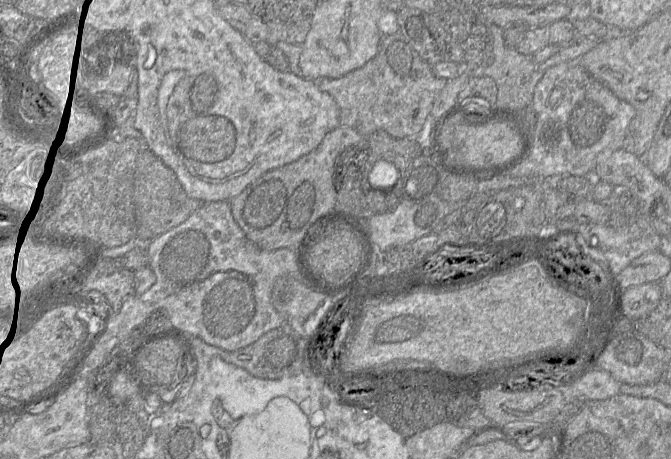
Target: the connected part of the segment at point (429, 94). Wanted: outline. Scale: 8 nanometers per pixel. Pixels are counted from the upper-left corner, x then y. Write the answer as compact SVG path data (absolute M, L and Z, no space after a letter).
M400 32L382 36L378 53L361 68L339 78L314 81L335 100L339 126L353 128L365 137L383 130L395 138L415 137L423 131L435 98L447 83L434 74L432 65L418 55Z

